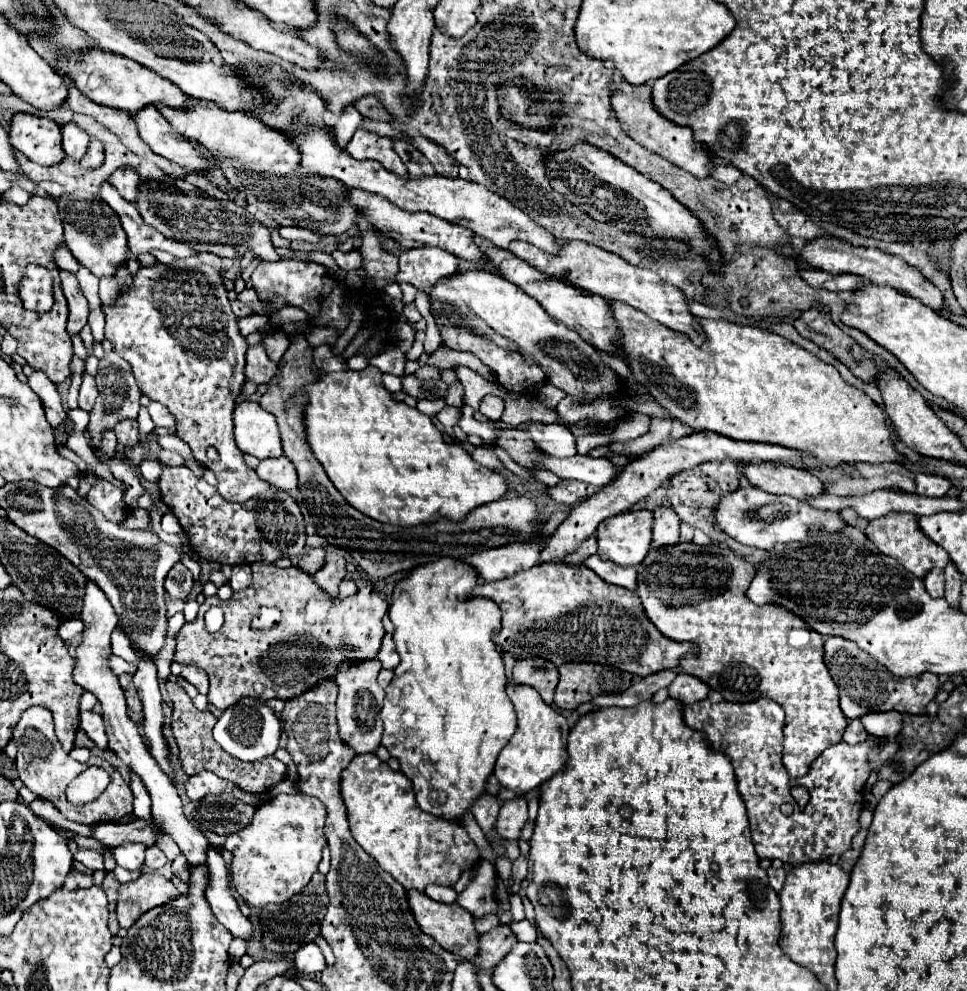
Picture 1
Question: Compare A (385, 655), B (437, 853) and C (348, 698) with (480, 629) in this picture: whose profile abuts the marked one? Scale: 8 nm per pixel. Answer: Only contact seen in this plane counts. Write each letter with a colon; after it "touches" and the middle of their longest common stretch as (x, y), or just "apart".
A: touches (396, 651)
B: touches (420, 806)
C: touches (380, 716)

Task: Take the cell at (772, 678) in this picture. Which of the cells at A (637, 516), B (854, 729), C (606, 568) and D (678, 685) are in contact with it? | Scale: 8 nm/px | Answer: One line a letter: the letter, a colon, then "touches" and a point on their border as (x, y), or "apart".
A: touches (645, 557)
B: touches (844, 730)
C: touches (636, 578)
D: touches (697, 678)

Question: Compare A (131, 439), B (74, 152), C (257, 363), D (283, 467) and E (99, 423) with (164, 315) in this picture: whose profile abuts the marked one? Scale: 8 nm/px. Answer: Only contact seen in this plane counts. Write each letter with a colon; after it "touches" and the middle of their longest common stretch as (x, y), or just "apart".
A: apart
B: apart
C: touches (244, 365)
D: touches (266, 481)
E: touches (130, 367)

